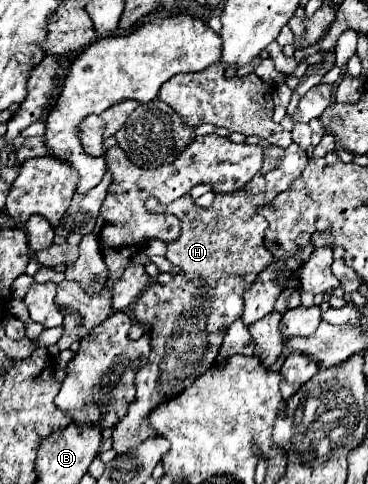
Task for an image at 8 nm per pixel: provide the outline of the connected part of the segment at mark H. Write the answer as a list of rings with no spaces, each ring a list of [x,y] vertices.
[[[296,143],[288,149],[268,145],[264,147],[260,171],[242,189],[234,193],[216,193],[214,203],[206,209],[194,205],[190,194],[166,206],[166,212],[177,216],[182,223],[180,237],[166,243],[168,251],[164,255],[176,265],[176,273],[166,285],[150,283],[134,301],[134,319],[146,325],[152,353],[148,363],[136,373],[136,399],[132,409],[128,409],[128,417],[114,429],[112,439],[116,453],[126,453],[156,435],[148,423],[148,415],[160,403],[180,395],[214,365],[224,333],[242,317],[244,291],[256,281],[258,273],[272,263],[272,253],[264,247],[268,221],[258,215],[258,207],[286,191],[292,181],[302,175],[306,161],[306,151]]]

